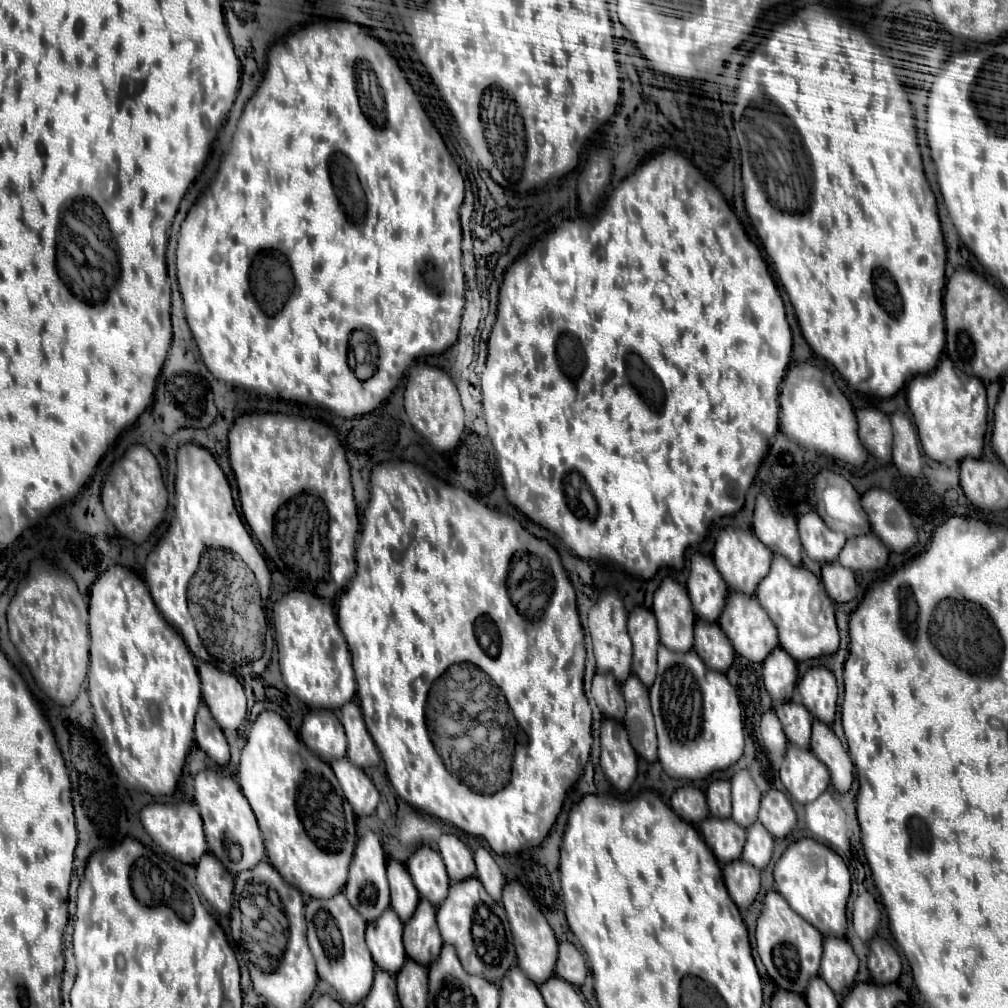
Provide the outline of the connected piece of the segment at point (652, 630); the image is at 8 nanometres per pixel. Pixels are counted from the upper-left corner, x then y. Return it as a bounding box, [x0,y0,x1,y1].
[627,608,659,686]

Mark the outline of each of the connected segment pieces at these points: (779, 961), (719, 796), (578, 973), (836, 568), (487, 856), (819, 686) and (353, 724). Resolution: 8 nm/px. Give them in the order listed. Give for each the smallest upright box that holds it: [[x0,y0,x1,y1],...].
[[755,890,823,994],[707,778,731,816],[555,940,587,986],[821,564,857,602],[475,846,505,902],[797,666,839,724],[339,700,381,768]]

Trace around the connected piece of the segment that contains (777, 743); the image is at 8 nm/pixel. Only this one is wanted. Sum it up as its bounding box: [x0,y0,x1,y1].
[761,710,787,752]

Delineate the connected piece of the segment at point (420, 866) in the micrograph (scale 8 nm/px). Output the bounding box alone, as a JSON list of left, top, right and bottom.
[407,846,449,906]

